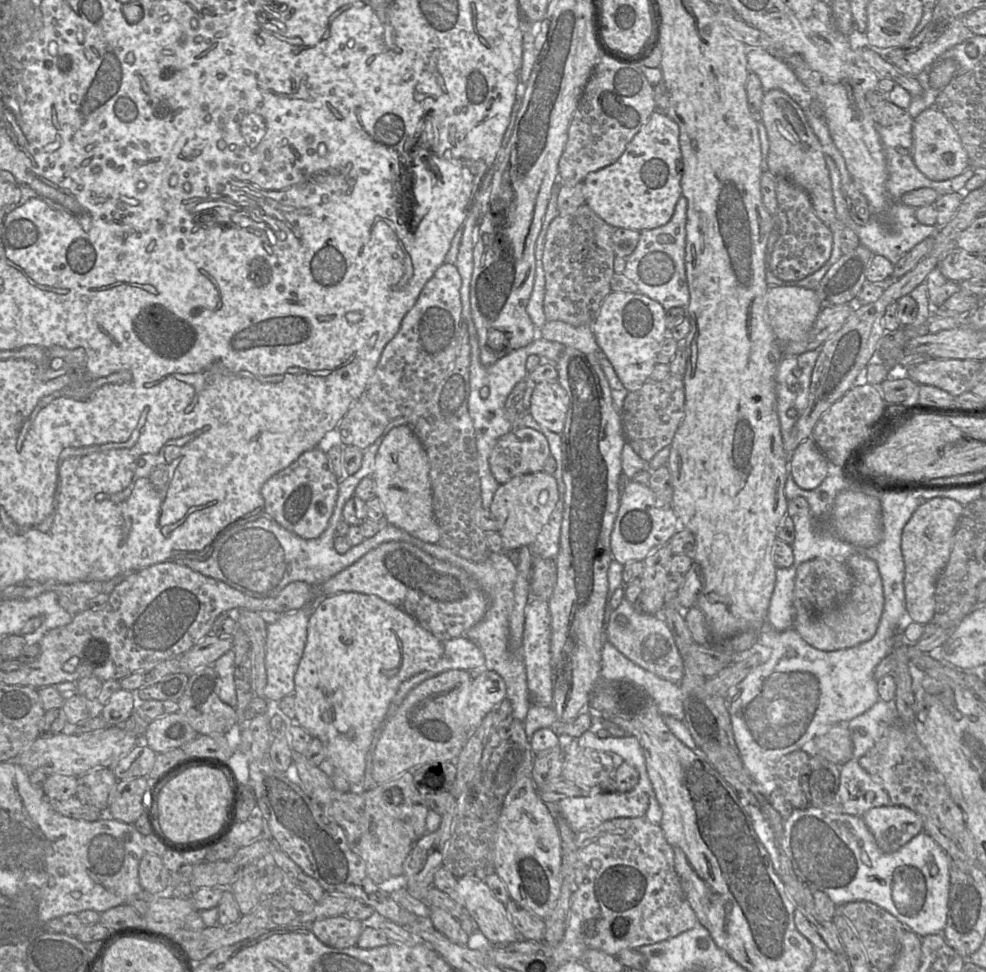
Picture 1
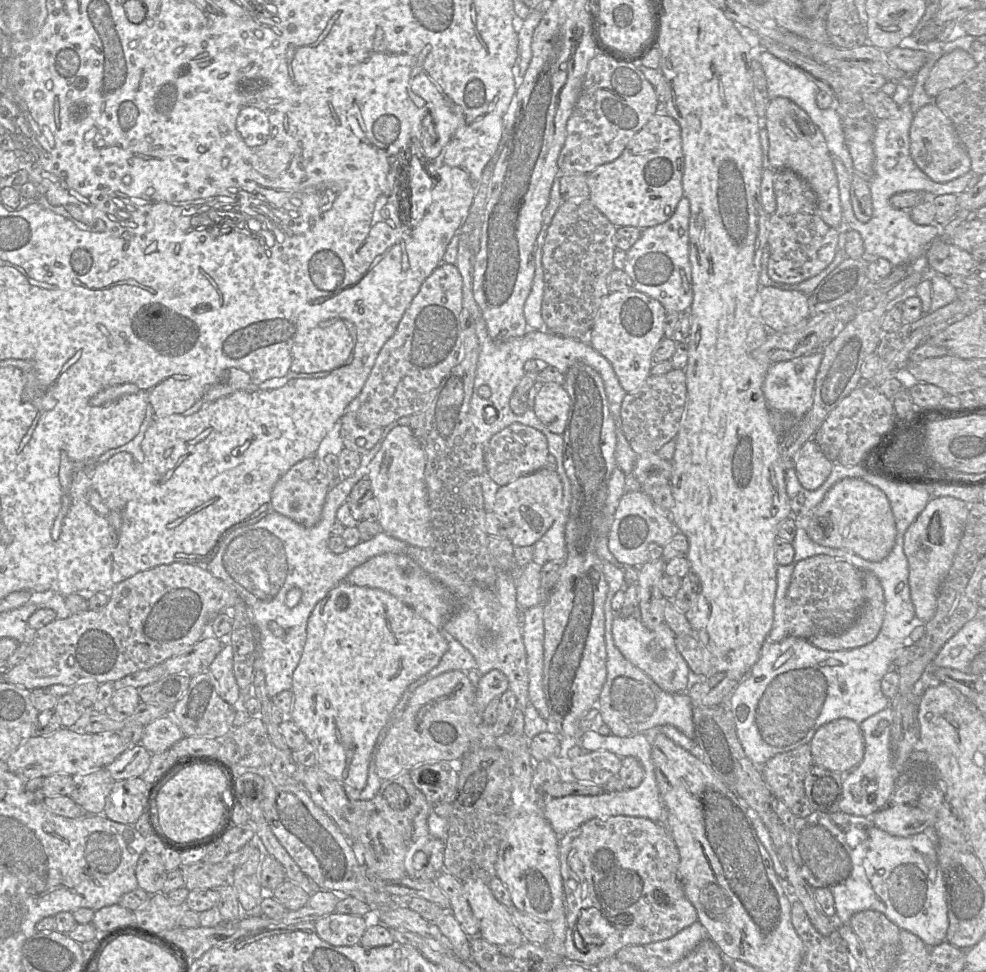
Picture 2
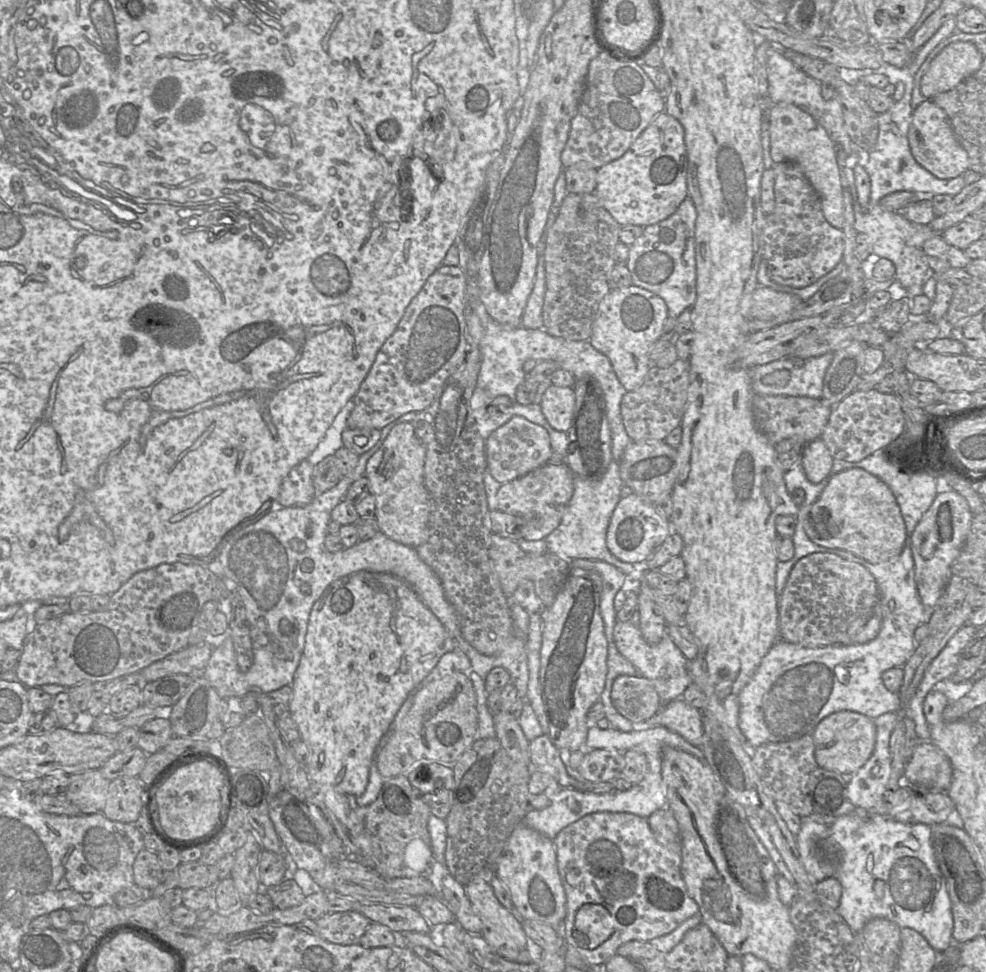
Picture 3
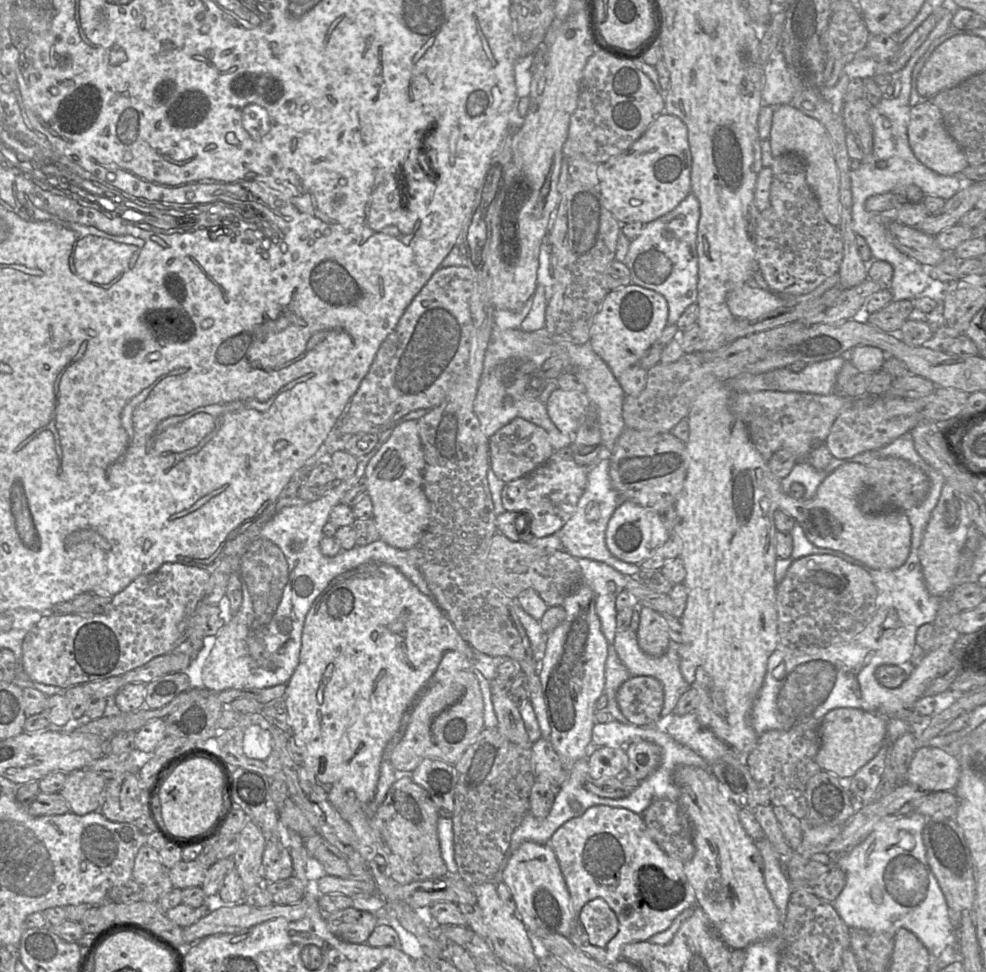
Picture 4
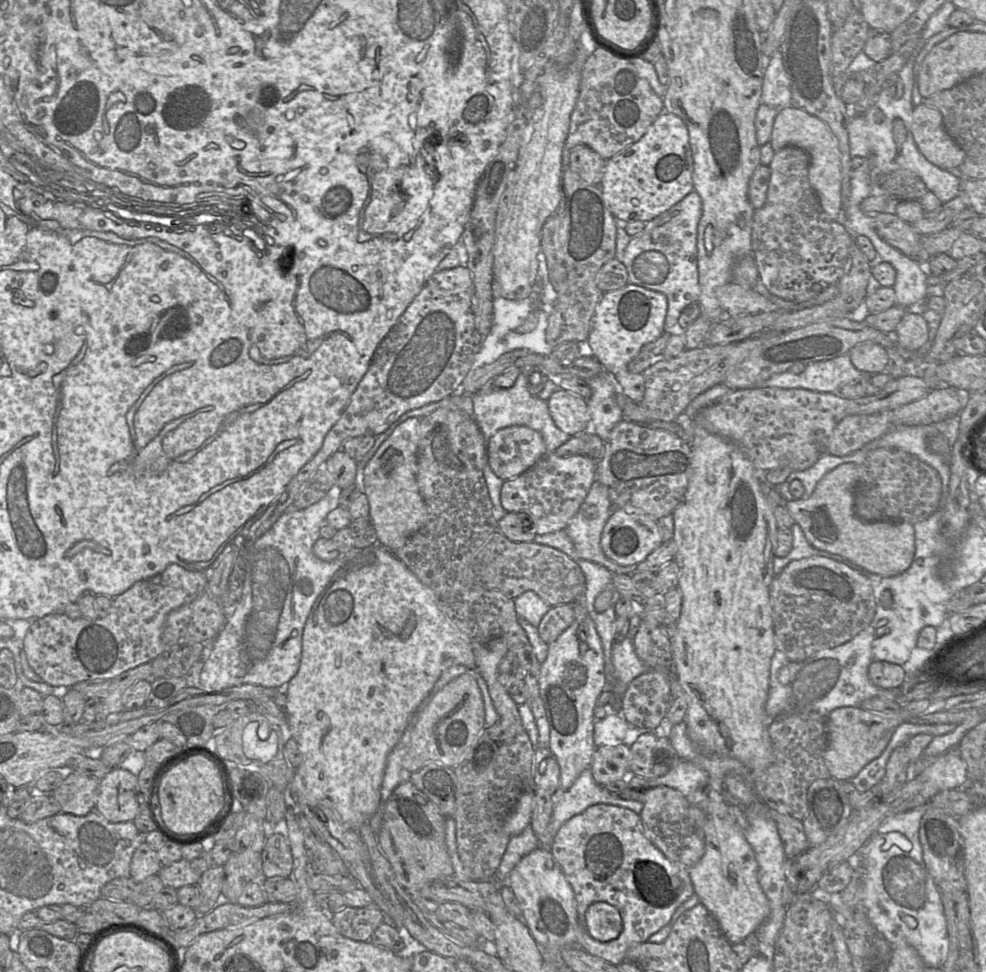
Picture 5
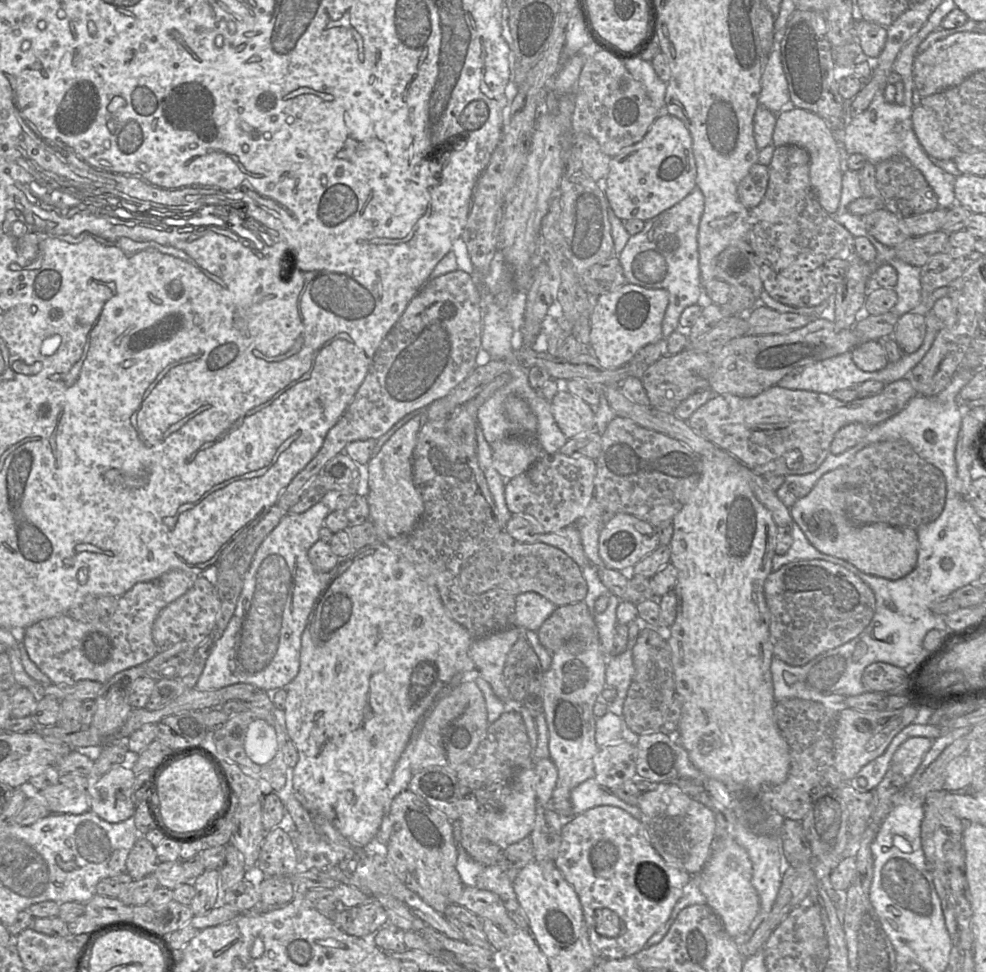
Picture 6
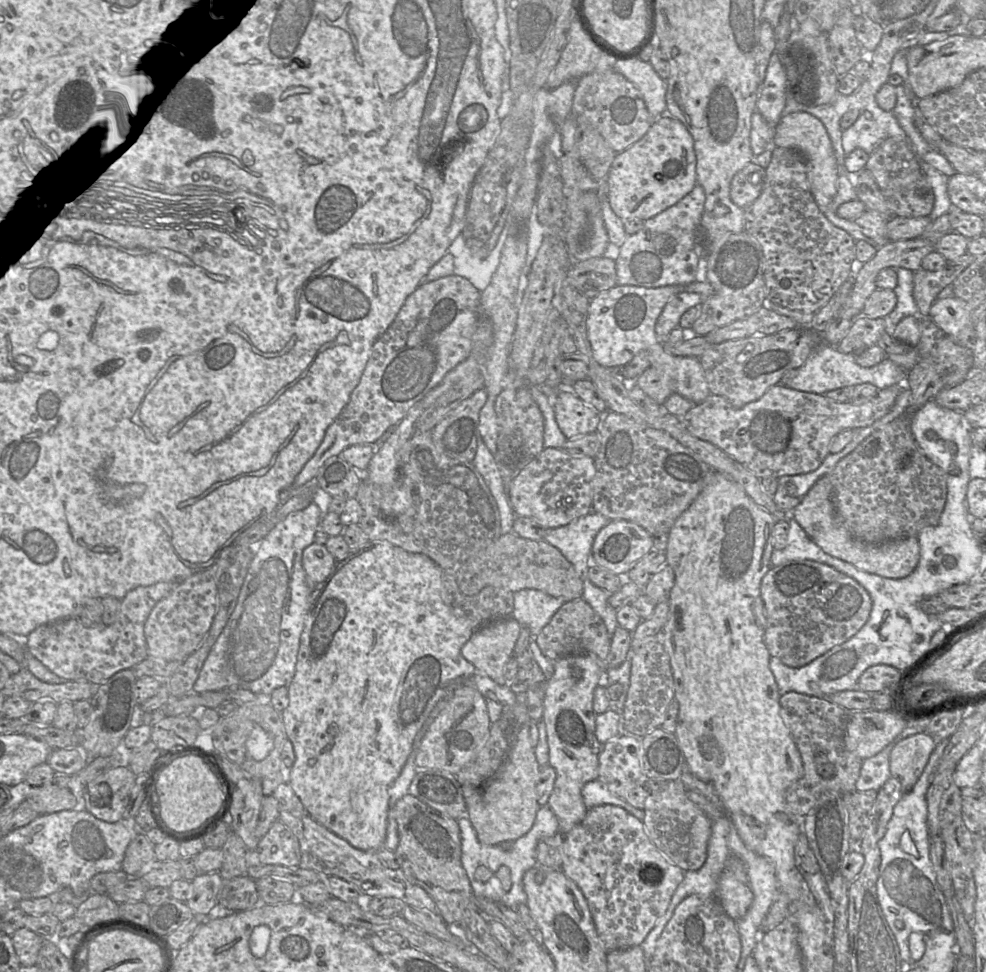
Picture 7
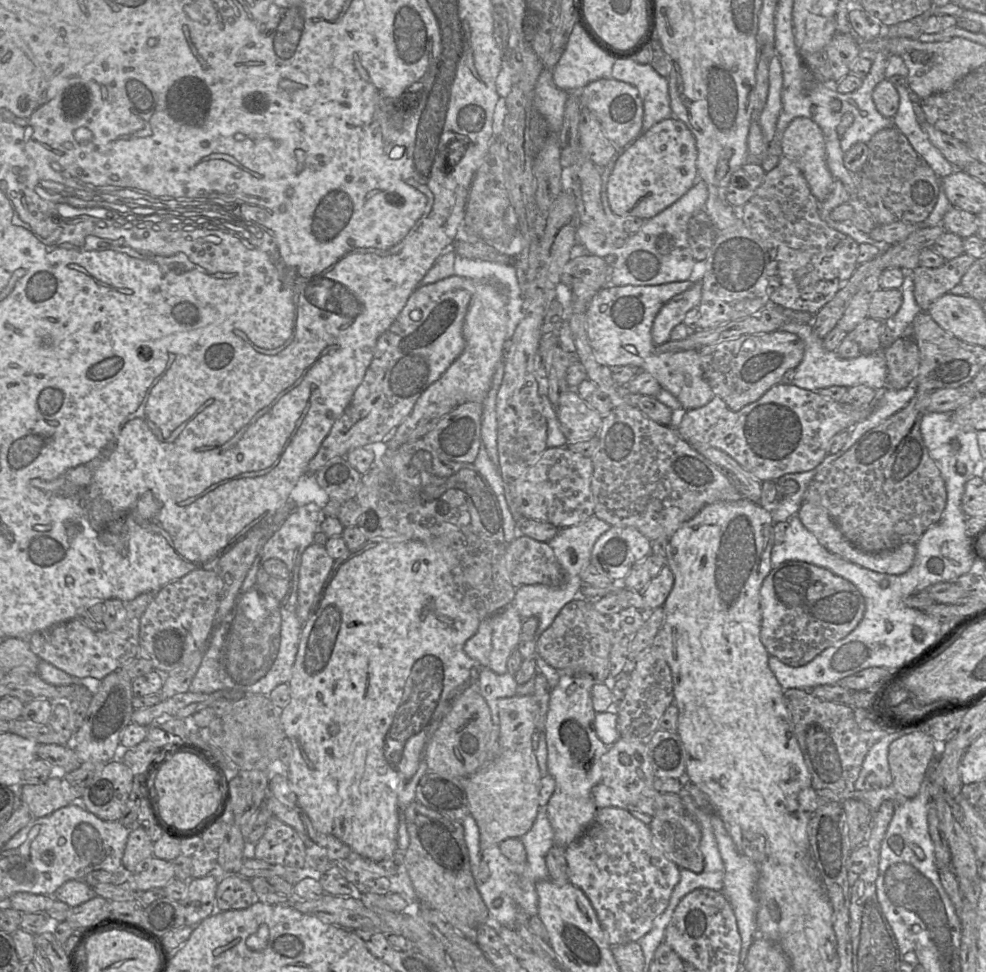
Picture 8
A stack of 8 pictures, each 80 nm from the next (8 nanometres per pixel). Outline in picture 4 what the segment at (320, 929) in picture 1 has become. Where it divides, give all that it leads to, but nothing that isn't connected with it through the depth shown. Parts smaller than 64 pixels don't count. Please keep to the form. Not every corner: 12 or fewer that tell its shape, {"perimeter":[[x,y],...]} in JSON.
{"perimeter":[[353,907],[325,915],[328,930],[348,943],[366,943],[375,915]]}

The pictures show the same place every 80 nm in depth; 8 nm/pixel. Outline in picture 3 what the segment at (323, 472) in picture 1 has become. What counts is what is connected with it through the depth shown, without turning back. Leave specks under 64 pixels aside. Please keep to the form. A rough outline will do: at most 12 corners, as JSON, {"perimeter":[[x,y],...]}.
{"perimeter":[[302,460],[289,471],[279,507],[303,507],[316,497],[314,466]]}

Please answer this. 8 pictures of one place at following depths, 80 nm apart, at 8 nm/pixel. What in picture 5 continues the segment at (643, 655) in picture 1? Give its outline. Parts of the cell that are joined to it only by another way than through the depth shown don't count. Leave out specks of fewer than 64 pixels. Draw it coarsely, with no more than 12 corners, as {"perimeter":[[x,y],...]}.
{"perimeter":[[628,636],[612,646],[617,700],[647,671]]}

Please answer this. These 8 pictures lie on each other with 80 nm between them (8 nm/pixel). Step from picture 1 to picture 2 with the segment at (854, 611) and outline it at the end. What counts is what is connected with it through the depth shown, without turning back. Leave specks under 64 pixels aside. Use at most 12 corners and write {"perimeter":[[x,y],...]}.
{"perimeter":[[861,572],[864,605],[839,634],[808,641],[826,651],[859,648],[878,636],[885,599],[878,578]]}

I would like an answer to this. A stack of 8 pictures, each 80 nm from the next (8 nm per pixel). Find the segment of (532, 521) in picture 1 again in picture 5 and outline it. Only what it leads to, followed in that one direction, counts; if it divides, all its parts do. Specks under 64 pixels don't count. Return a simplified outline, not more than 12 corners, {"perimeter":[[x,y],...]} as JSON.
{"perimeter":[[548,452],[504,481],[507,512],[533,517],[537,535],[565,529],[597,460]]}

